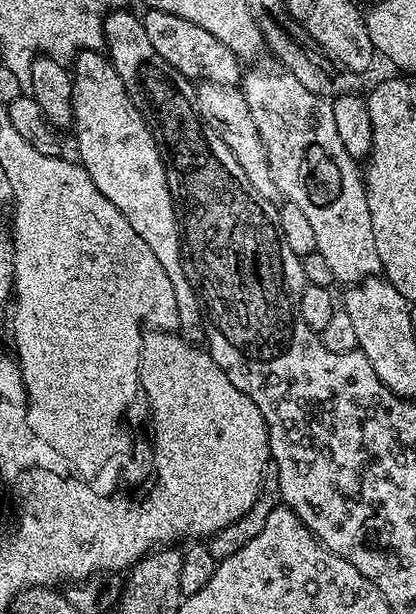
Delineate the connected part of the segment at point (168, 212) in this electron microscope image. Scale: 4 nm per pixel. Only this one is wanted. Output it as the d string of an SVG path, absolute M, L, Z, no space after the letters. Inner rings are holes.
M82 50L70 66L72 76L72 126L76 130L78 161L90 180L130 220L130 228L142 236L150 252L170 276L178 304L179 329L197 329L200 302L184 271L184 248L180 237L180 222L170 196L164 171L164 161L156 147L147 120L134 108L134 100L122 84L122 76L107 56L99 51Z

